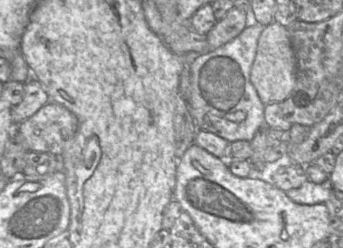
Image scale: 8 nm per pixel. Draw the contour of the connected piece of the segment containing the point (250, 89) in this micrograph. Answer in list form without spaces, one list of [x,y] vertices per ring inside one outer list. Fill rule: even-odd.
[[[259,23],[248,25],[233,40],[214,51],[200,53],[192,62],[191,92],[187,103],[200,130],[218,135],[230,143],[239,140],[251,142],[258,130],[265,126],[265,105],[250,80],[258,40],[265,27]],[[237,111],[245,113],[243,121],[237,123],[226,119],[227,114]]]

